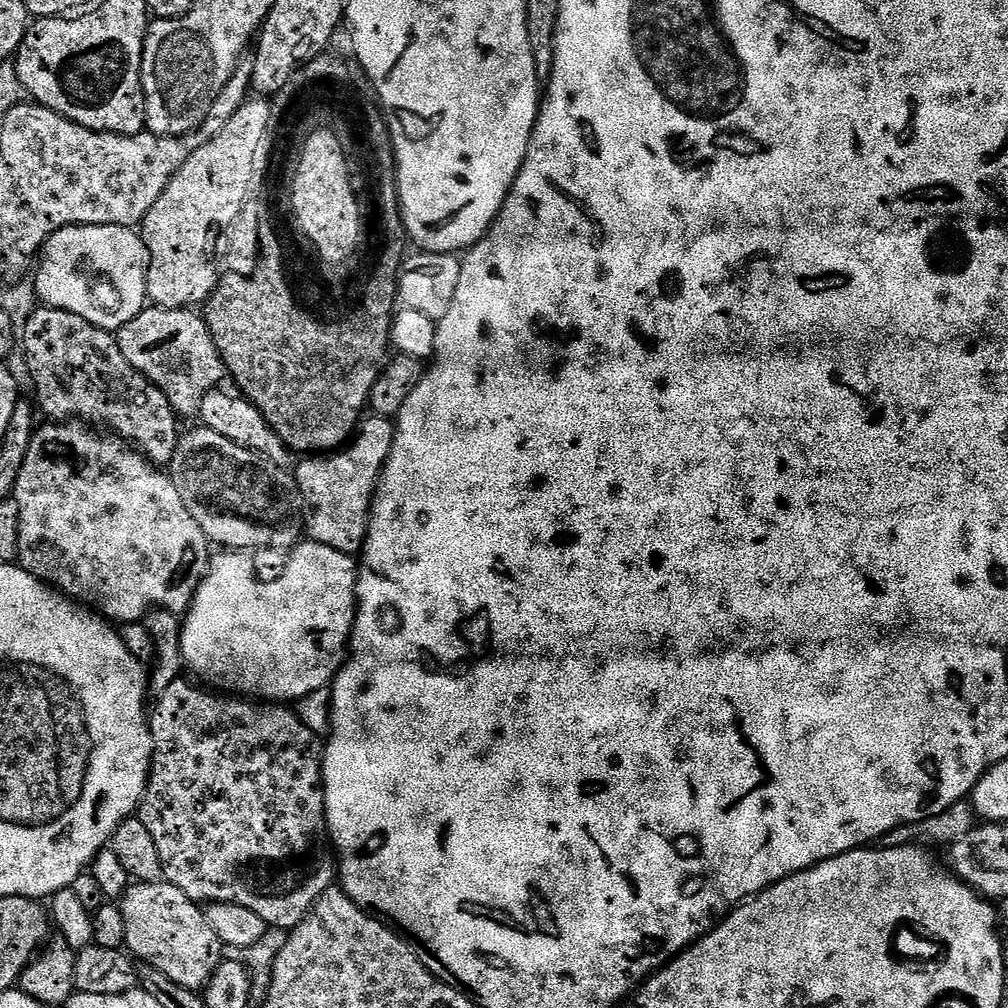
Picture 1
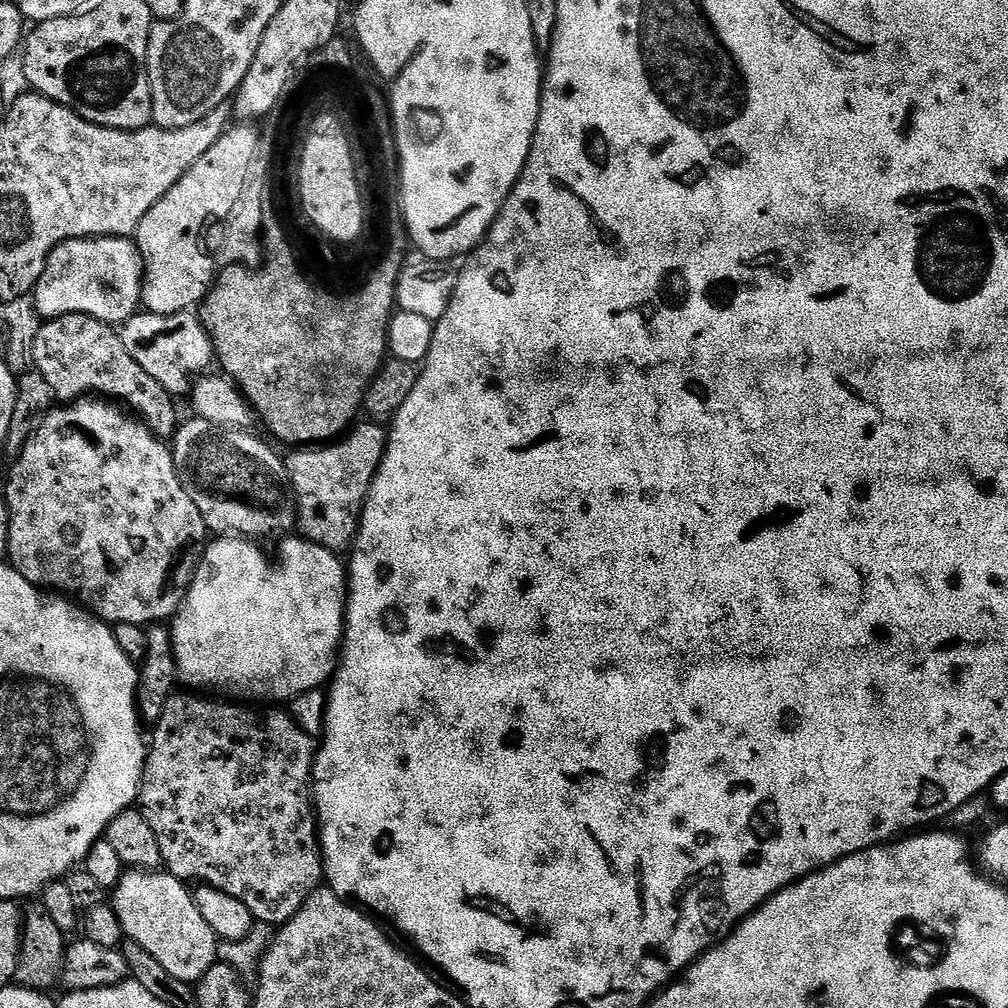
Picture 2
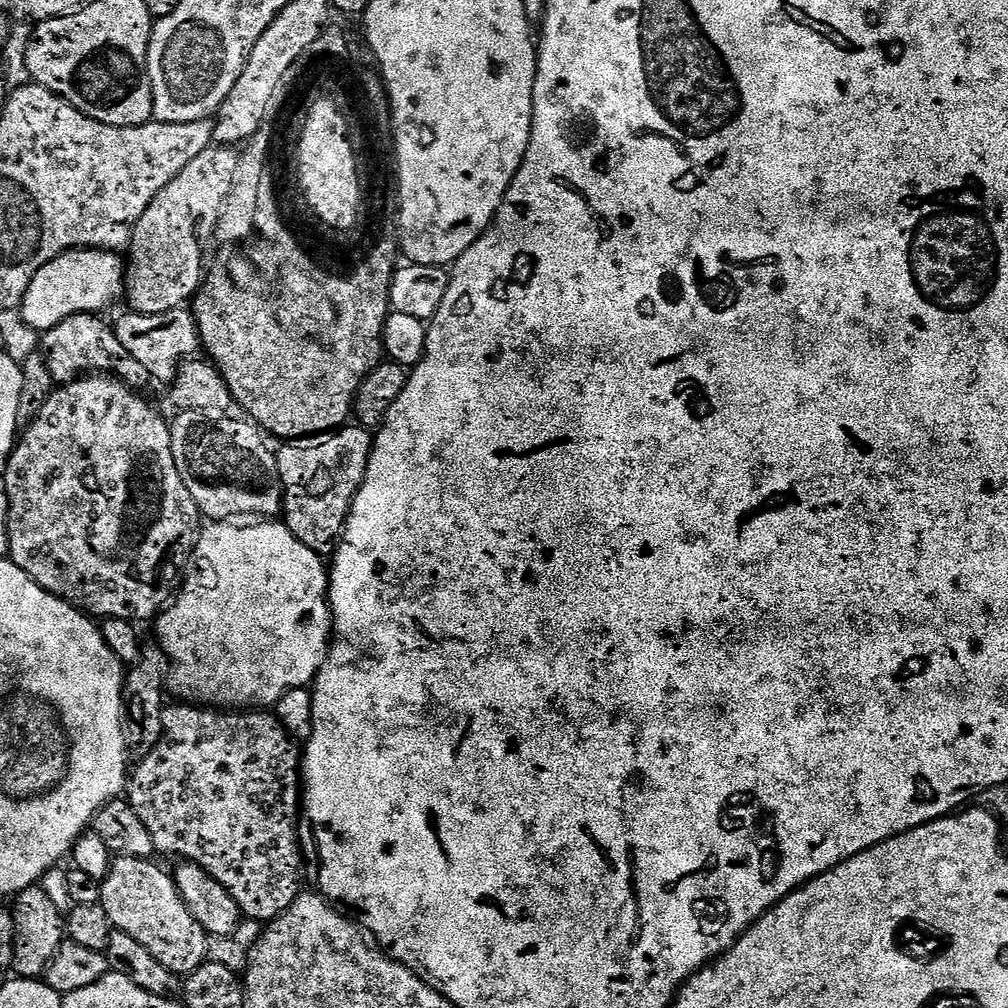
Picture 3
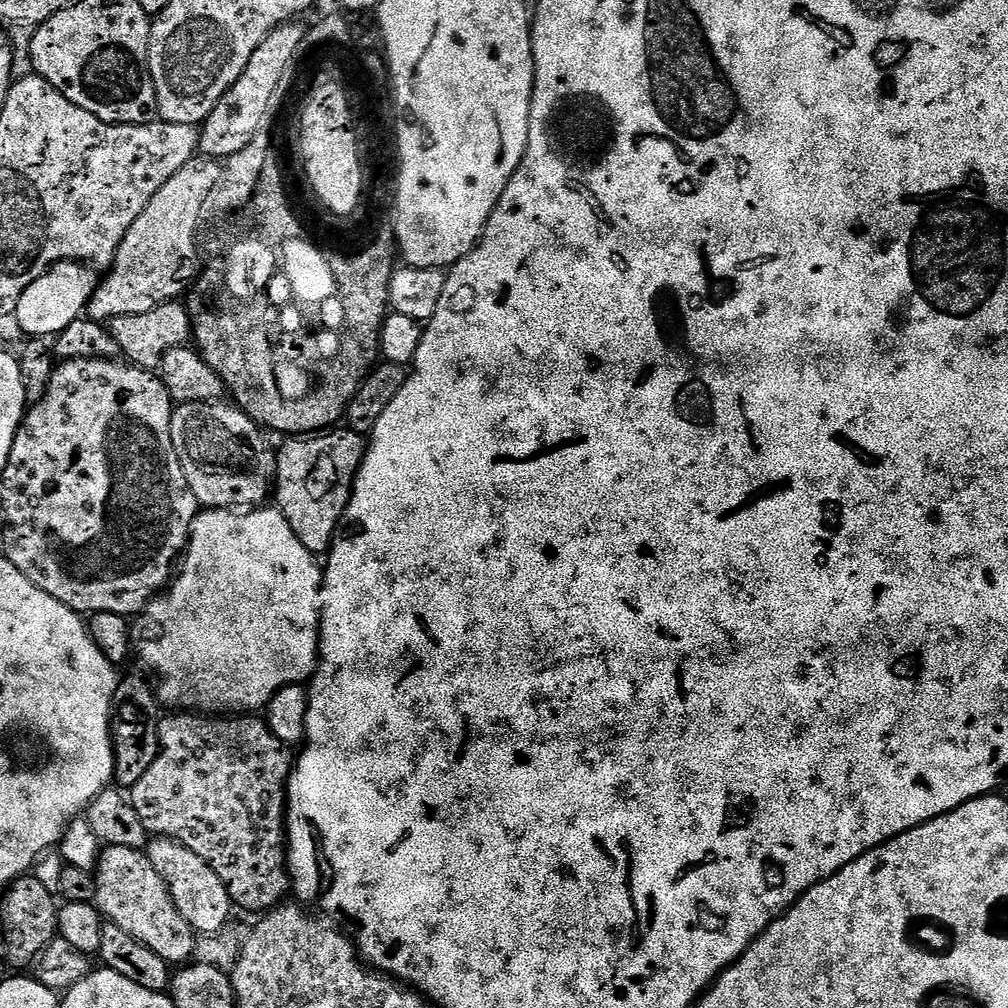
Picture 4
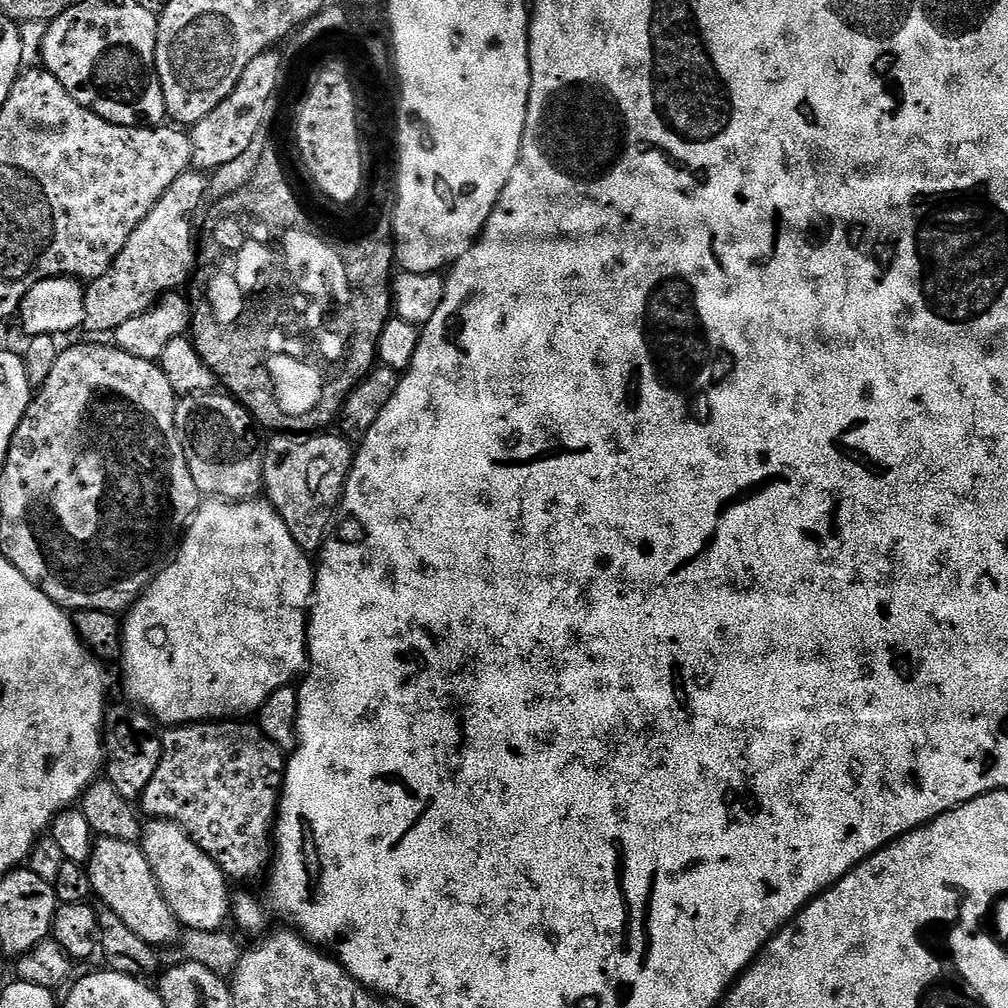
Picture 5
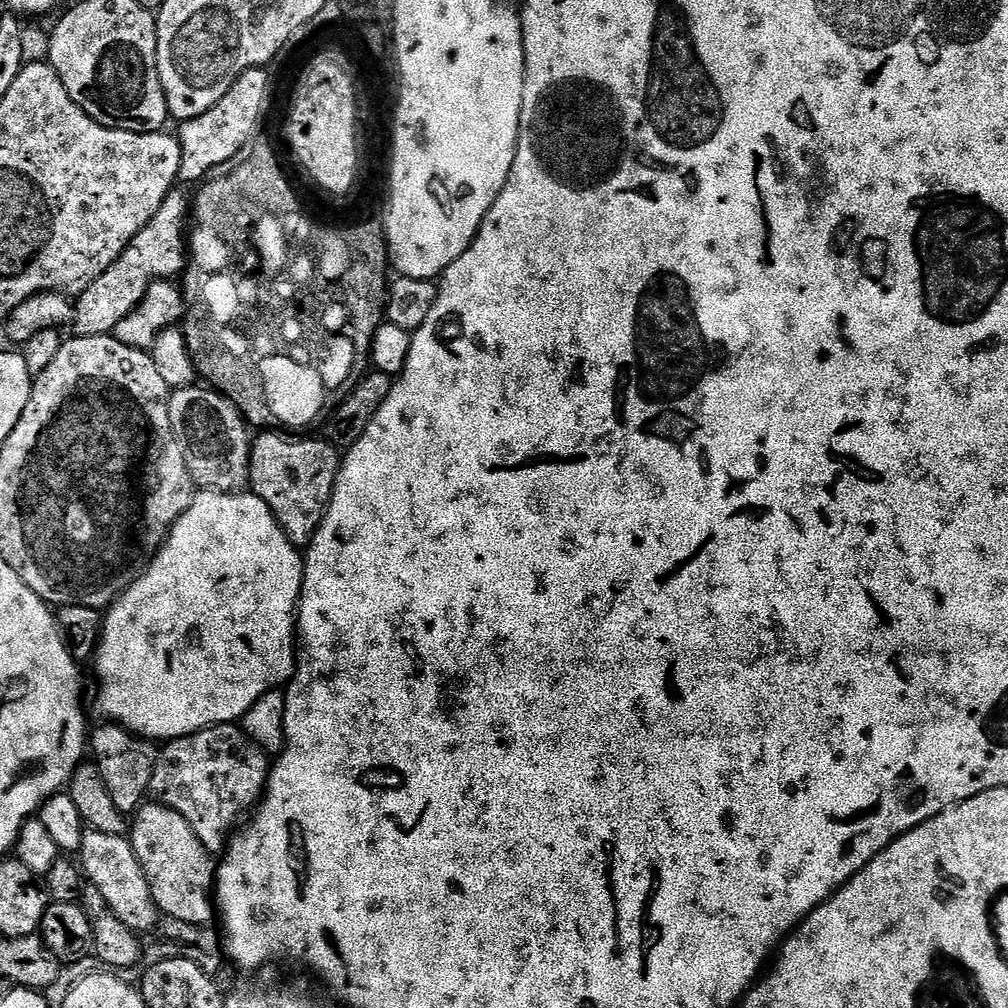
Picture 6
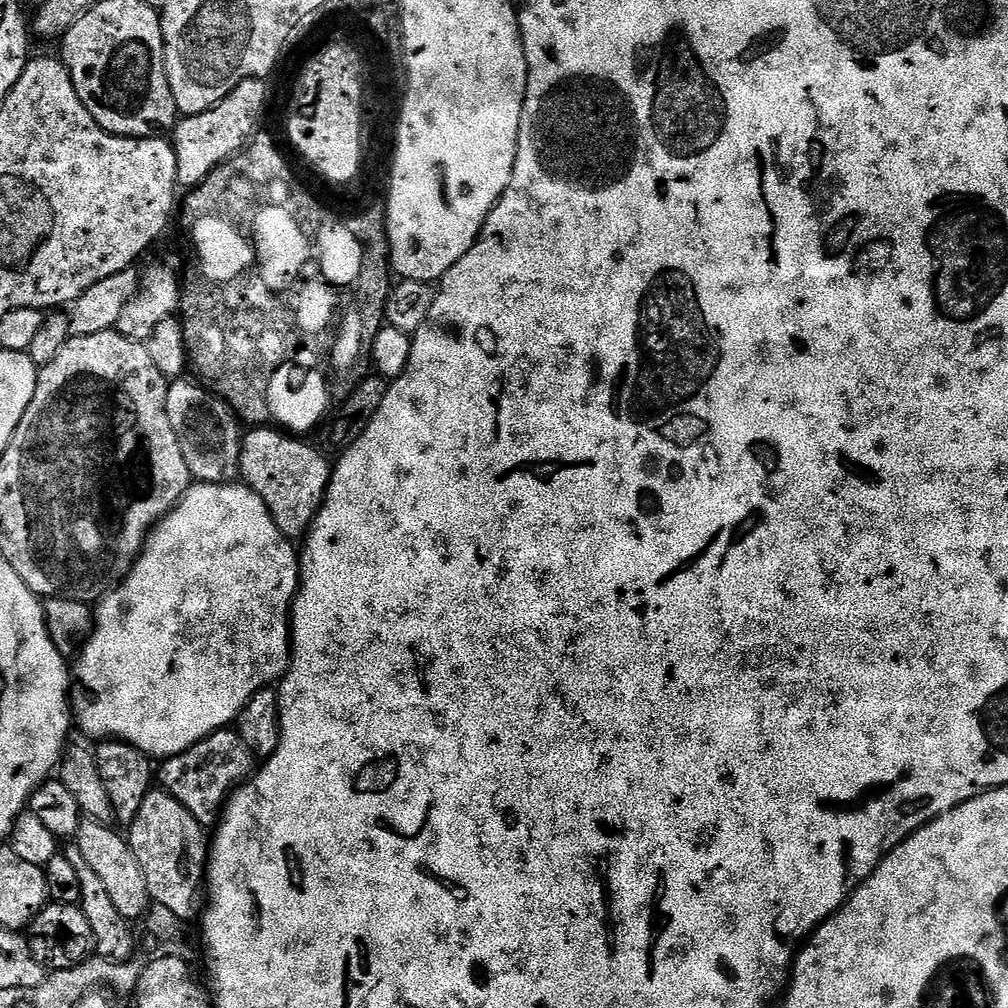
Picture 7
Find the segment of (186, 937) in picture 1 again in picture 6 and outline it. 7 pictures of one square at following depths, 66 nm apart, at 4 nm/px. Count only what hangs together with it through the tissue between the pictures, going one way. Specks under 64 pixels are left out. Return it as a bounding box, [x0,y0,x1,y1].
[78,828,158,934]

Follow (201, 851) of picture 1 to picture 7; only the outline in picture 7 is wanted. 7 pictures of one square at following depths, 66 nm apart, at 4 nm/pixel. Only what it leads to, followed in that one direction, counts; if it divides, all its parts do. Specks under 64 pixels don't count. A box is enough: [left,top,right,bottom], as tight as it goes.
[158,726,258,830]

